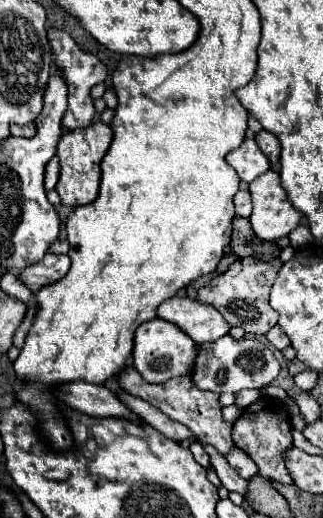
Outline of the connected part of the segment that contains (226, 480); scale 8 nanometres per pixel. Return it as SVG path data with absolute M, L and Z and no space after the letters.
M204 444L204 448L206 448L206 452L210 454L210 462L212 462L212 466L214 466L214 470L216 470L216 474L218 474L222 486L226 486L228 490L234 490L234 492L246 496L248 482L246 482L244 478L240 478L240 476L228 466L226 458L224 458L222 454L218 454L212 446L206 446L206 444Z

